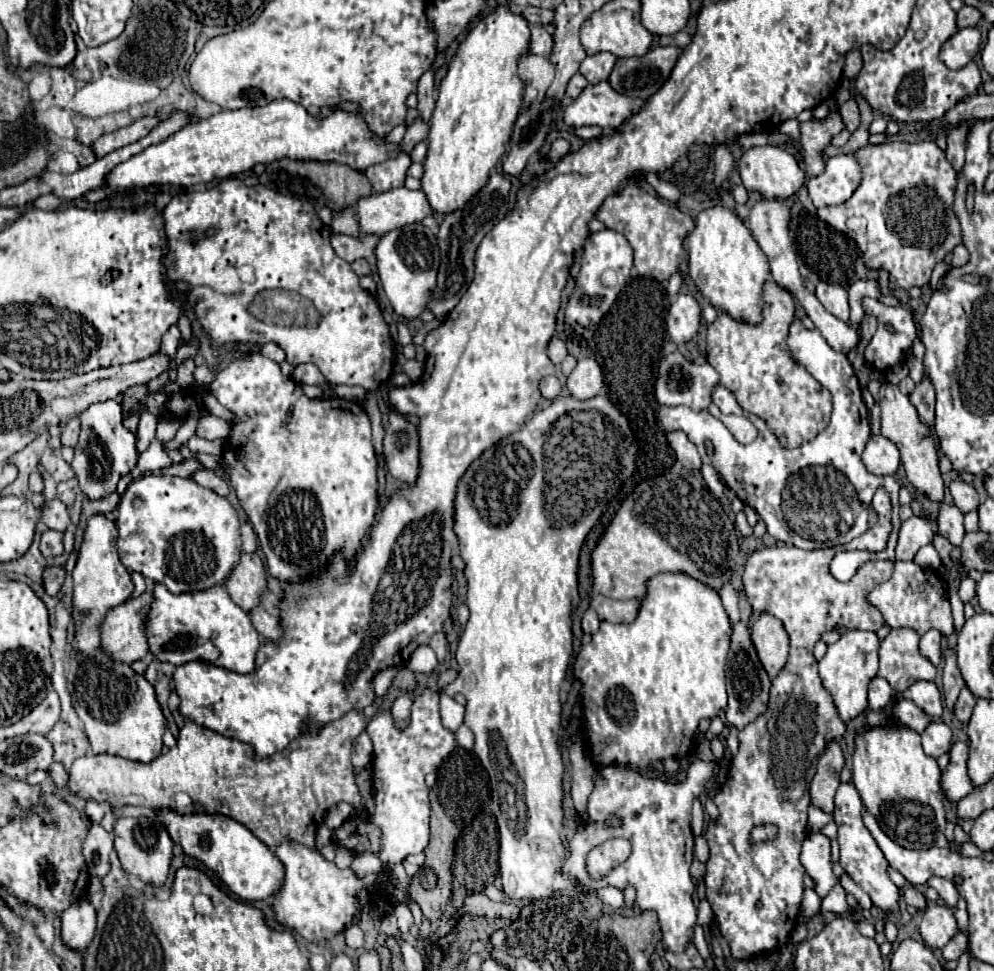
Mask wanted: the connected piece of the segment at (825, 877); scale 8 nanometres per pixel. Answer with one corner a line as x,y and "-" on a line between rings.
821,832
809,834
803,842
801,864
805,872
815,882
815,892
823,900
837,884
837,878
831,872
831,854
829,854
829,838

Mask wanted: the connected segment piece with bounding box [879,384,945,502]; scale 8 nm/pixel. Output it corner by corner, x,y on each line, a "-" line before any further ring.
883,384
881,386
879,406
881,406
881,434
885,438
889,438
899,448
899,452
901,452
901,464
905,468
907,480
913,484
913,488
917,492
921,492
929,500
943,502
945,486
943,486
939,464
937,464
939,462
939,442
937,442
937,436
935,436
933,428
927,426
919,418
917,410
909,402
909,398
905,394
901,394
899,388
893,386
893,384

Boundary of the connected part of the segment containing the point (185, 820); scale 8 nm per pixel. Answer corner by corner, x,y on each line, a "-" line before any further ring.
161,810
159,820
165,824
173,842
181,844
183,852
201,860
207,868
219,874
219,878
227,884
243,900
267,900
275,896
285,878
285,866
281,866
279,858
245,826
233,822
231,818
209,816
209,814
191,814
179,816
171,810

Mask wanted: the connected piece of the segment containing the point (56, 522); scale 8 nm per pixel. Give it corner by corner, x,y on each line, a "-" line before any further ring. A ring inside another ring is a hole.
47,500
43,504
41,522
51,530
65,532
67,526
71,524
71,518
69,518
69,512
67,512
67,508
65,508
65,504
61,500

